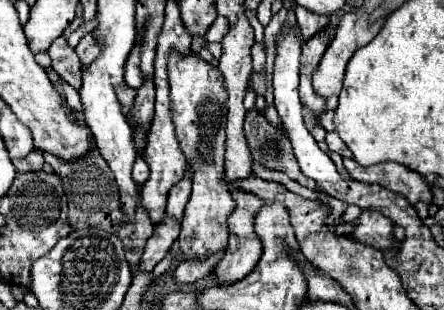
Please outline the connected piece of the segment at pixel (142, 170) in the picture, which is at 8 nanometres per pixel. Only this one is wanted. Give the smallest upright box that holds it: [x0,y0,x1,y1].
[132,156,150,184]

